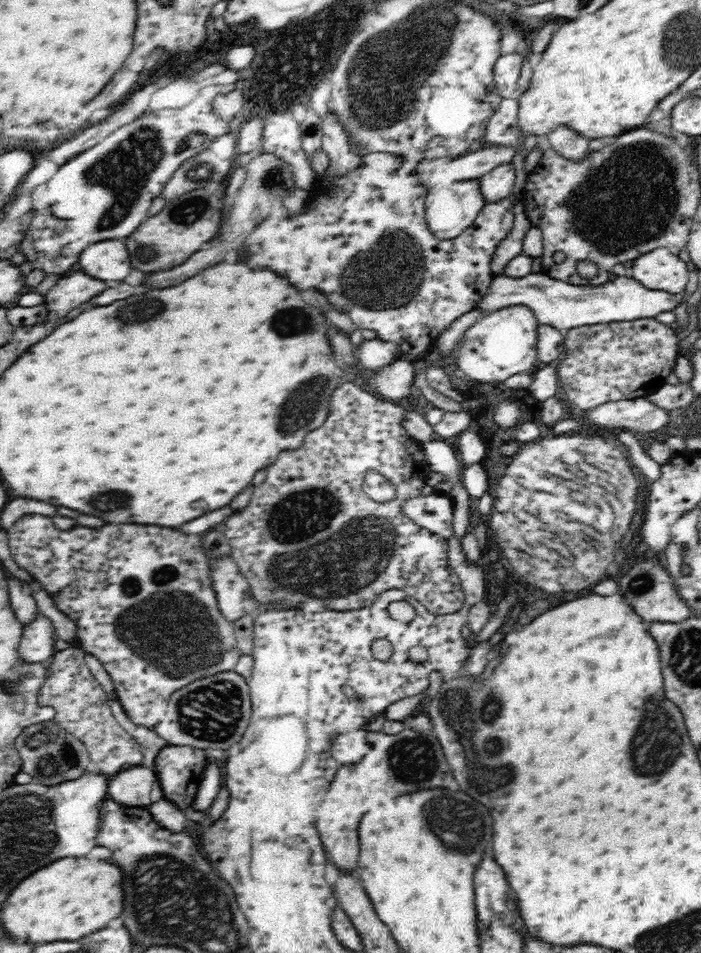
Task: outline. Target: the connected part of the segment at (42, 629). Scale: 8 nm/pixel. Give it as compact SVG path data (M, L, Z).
M40 615L34 622L24 625L20 656L24 656L24 660L31 665L44 662L55 654L55 640L50 619Z

